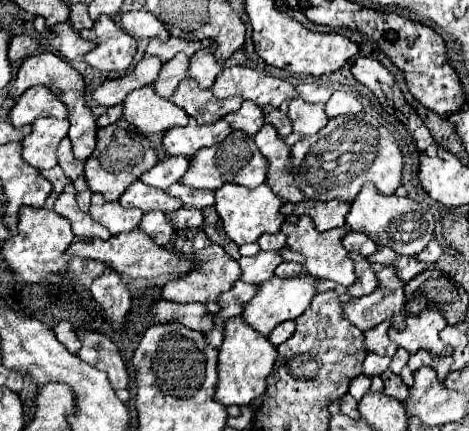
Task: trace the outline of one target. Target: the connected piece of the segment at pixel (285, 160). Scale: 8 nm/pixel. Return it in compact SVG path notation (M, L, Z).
M264 123L264 127L254 135L254 143L270 163L270 171L266 177L270 189L278 197L282 197L282 201L304 201L302 191L294 185L290 147L282 141L282 137L278 137L278 133L274 133L274 127Z

